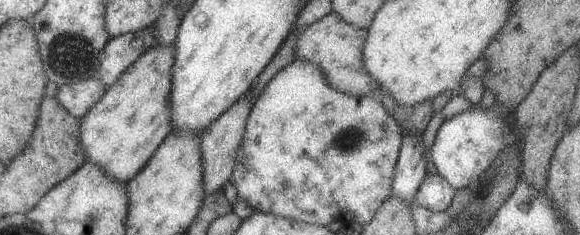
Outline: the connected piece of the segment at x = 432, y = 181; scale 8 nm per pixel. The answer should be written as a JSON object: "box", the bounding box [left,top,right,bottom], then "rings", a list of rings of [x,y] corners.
{"box":[413,173,454,212],"rings":[[[426,173],[414,194],[413,203],[430,211],[441,212],[449,206],[454,192],[442,176]]]}

